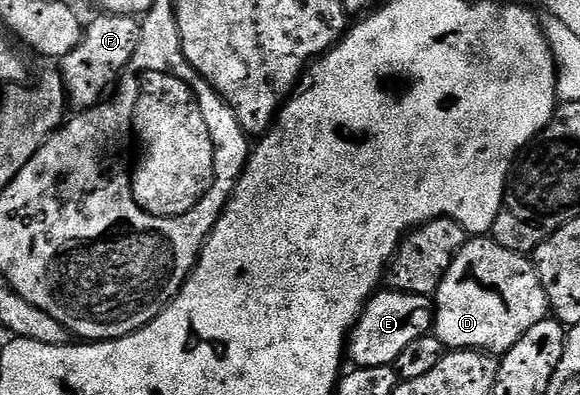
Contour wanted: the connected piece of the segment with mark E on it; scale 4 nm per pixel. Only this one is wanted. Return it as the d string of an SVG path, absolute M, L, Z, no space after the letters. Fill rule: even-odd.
M405 291L389 292L375 293L358 324L350 331L348 357L359 369L393 365L408 343L427 336L434 328L434 303L430 297Z

